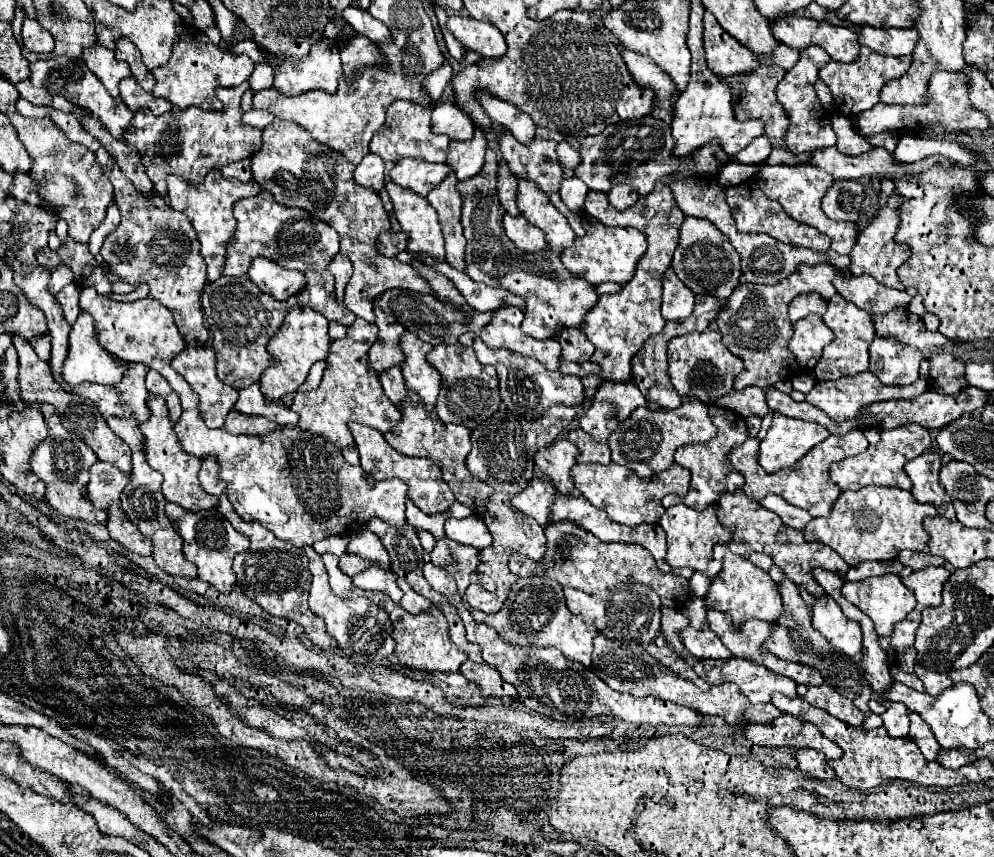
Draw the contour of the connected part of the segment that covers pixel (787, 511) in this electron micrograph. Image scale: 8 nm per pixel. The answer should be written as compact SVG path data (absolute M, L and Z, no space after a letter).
M768 495L766 499L760 501L760 505L764 505L770 511L774 511L792 529L800 529L802 531L812 519L812 515L808 515L808 511L788 505L780 495Z

